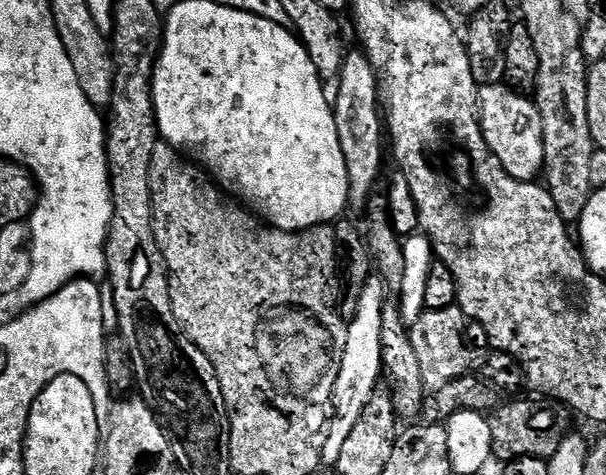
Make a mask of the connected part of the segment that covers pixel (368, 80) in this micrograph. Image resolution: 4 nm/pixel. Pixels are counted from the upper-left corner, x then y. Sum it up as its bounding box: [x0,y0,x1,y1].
[332,58,383,212]

